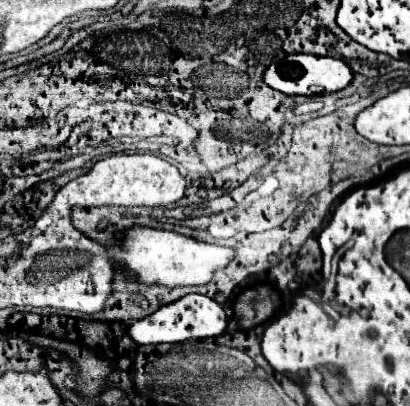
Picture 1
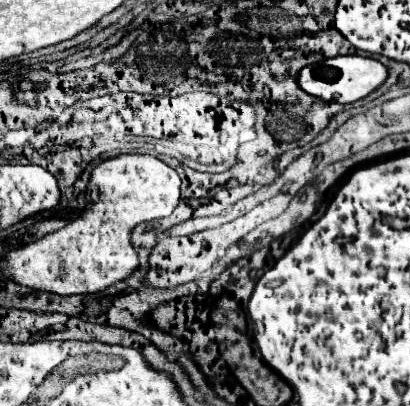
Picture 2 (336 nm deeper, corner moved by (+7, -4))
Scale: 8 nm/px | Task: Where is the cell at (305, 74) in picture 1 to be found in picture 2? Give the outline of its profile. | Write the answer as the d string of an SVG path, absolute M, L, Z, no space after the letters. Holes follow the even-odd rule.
M342 55L342 57L332 57L316 65L308 65L300 71L298 83L300 87L324 101L338 101L338 103L354 103L358 99L364 99L372 91L376 91L384 81L388 79L388 69L372 59L372 57L362 57L362 55Z

